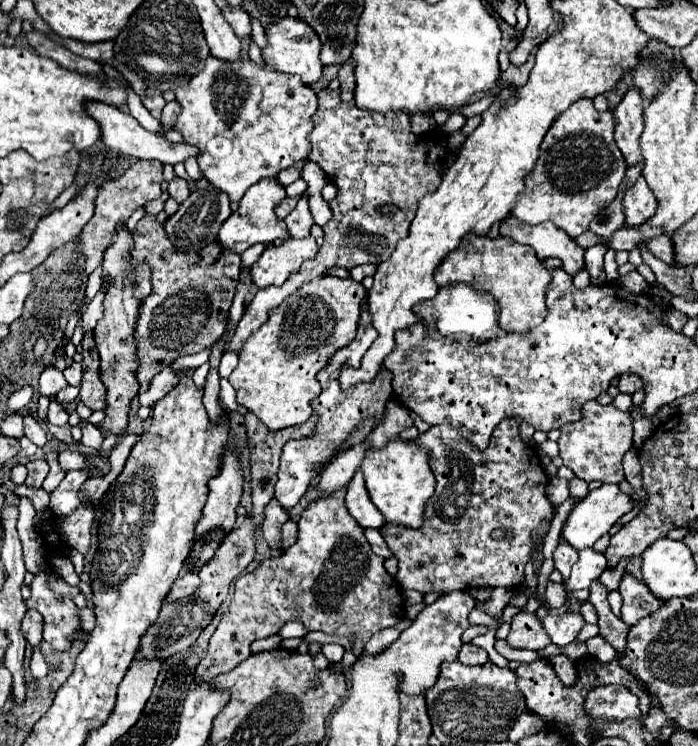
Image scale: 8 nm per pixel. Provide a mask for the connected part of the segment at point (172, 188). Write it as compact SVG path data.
M176 177L176 179L172 179L170 185L168 185L168 193L170 193L170 197L174 197L176 201L184 201L184 199L190 195L190 189L188 189L188 183L186 183L184 179Z

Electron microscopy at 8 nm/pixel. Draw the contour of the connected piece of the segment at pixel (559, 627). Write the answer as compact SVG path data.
M570 609L566 613L550 613L542 621L542 625L548 631L552 643L556 643L556 645L568 645L570 641L574 641L578 637L578 633L586 625L586 621L580 615L580 611Z

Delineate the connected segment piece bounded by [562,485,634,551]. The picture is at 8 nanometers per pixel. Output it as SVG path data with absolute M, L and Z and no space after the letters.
M602 485L594 491L590 491L568 515L566 527L562 529L562 537L574 547L574 549L586 549L592 547L596 543L596 539L600 539L604 533L608 533L608 529L628 511L632 511L634 501L630 495L626 495L624 491L620 491L618 485Z

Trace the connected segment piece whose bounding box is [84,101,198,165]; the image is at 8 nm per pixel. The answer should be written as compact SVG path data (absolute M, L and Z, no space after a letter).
M84 101L84 109L100 125L102 141L116 151L122 151L122 153L138 157L138 159L156 159L160 163L170 163L170 165L176 165L176 163L184 161L186 157L196 157L198 155L196 147L192 147L188 143L168 143L162 135L146 131L128 111L120 111L118 107L106 105L102 101Z

